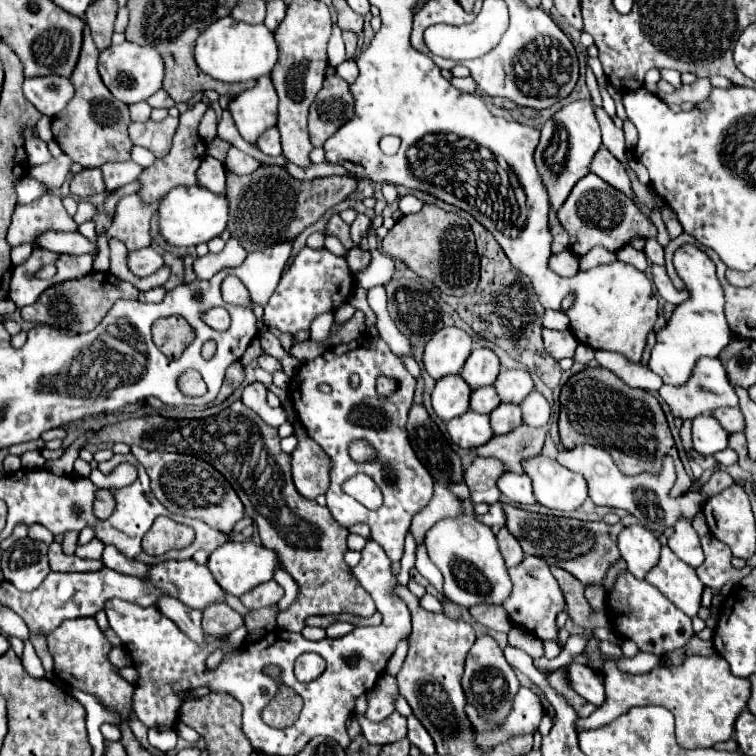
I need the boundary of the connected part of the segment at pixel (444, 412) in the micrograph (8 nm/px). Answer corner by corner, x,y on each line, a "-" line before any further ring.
445,376
433,388
433,410
443,422
449,422
469,410
469,396
471,388
461,376

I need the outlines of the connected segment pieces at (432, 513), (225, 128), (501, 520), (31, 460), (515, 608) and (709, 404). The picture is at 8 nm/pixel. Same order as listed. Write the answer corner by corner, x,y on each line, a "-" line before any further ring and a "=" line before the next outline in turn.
435,484
435,494
433,494
433,500
427,504
427,508
423,508
419,514
413,516
413,522
411,522
411,532
415,536
417,542
423,542
425,538
425,532
435,524
439,522
441,518
451,518
451,516
457,516
461,512
461,506
459,506
459,500
455,494
447,492
447,486
445,484
=
225,110
225,112
223,112
223,116
221,116
217,136
219,136
219,138
223,138
223,140
227,140
227,142
231,142
231,146
237,146
239,150
251,155
259,162
279,166
284,166
287,162
287,159
283,155
278,157
267,156
258,148
248,142
245,142
245,140
239,136
239,132
237,132
237,128
235,128
235,122
233,122
233,118
231,118
231,114
229,114
227,110
=
495,502
485,516
477,516
477,518
479,518
483,524
487,524
487,526
499,526
499,528
505,528
505,522
507,522
501,502
=
31,450
31,452
21,454
21,464
23,464
23,468
43,468
45,458
41,456
39,450
=
525,556
515,568
509,570
509,574
513,582
513,592
503,602
503,608
511,616
511,622
541,640
555,640
563,649
558,638
558,627
555,626
555,616
565,608
565,600
557,580
549,572
547,562
537,556
=
699,358
691,378
681,384
681,386
661,386
659,390
661,398
671,406
673,416
679,416
681,420
685,418
695,418
699,414
709,414
719,406
739,406
737,402
737,394
729,384
725,366
719,362
719,358

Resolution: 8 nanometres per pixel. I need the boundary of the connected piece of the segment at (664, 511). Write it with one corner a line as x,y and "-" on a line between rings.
579,444
573,450
561,450
557,456
557,462
561,466
569,468
571,472
579,472
587,480
589,498
597,506
629,510
645,528
659,532
659,534
667,526
673,526
679,516
685,516
691,520
699,510
702,510
704,504
703,496
699,492
690,492
681,498
669,498
669,490
675,484
675,468
673,468
673,460
667,456
665,456
661,474
655,474
655,476
651,472
641,472
637,476
625,476
623,472
619,472
617,464
611,460
611,456
607,452
603,452
603,448
595,448
591,444

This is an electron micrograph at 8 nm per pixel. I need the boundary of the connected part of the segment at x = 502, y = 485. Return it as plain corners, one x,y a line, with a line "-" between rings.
505,472
499,480
497,486
501,490
503,496
507,496
513,502
521,502
521,504
533,504
533,490
531,490
531,480
527,474
513,474
513,472

